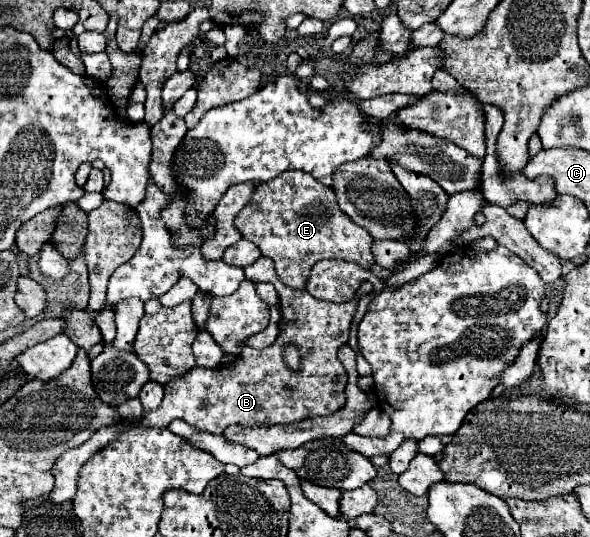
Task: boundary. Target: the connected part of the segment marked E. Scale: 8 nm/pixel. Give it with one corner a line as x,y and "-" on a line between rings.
290,170
274,180
256,184
250,202
240,210
234,224
242,238
254,242
262,256
274,260
278,278
290,288
302,290
312,266
324,258
340,258
364,268
374,264
370,252
374,238
340,212
332,188
300,170

